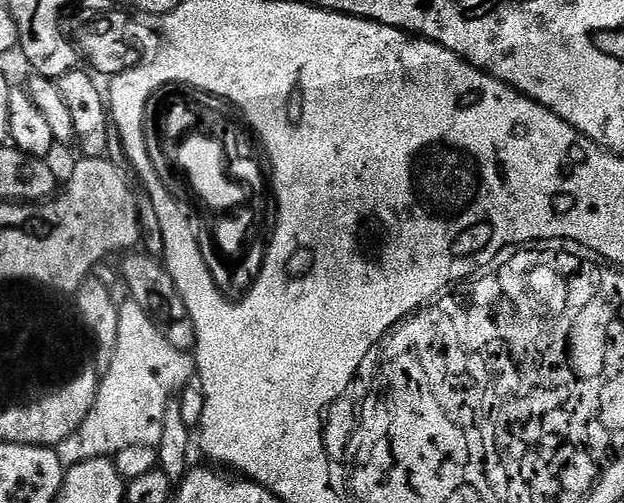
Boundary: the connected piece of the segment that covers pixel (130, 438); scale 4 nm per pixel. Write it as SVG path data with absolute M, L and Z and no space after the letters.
M131 298L125 299L125 304L123 301L118 309L120 313L120 325L118 326L118 332L116 334L116 348L107 361L108 369L102 372L102 375L99 377L94 404L90 406L90 412L86 414L86 418L82 424L68 438L55 447L58 458L66 466L90 462L91 460L112 458L115 457L116 453L126 450L126 446L150 446L151 448L156 448L162 442L162 422L166 418L166 406L193 379L194 373L196 372L195 359L189 353L183 352L182 350L174 350L174 346L170 346L170 342L166 342L166 338L162 338L162 334L158 334L158 326L154 326L154 322L150 322L147 310L142 306L138 306L138 302L134 302Z

